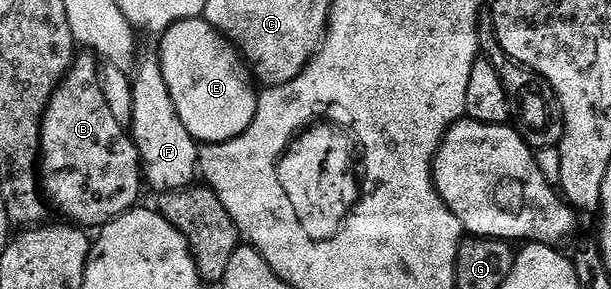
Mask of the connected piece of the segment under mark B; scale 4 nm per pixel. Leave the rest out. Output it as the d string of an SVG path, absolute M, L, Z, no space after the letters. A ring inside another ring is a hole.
M80 52L71 64L70 71L63 76L62 83L55 89L55 94L49 99L41 123L38 167L41 192L54 208L56 205L67 216L64 218L68 222L79 227L102 227L125 215L140 204L139 188L142 190L145 185L135 142L130 132L123 129L121 123L113 119L113 115L109 115L109 107L101 95L100 72L100 62L90 52Z

